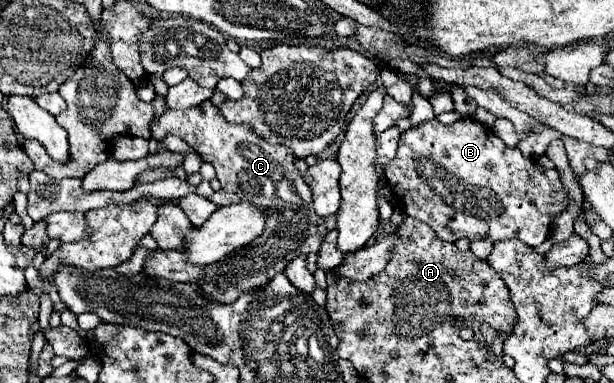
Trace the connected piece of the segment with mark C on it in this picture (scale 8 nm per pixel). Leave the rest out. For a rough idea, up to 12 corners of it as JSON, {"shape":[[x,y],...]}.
{"shape":[[205,100],[151,126],[175,134],[265,214],[265,230],[195,282],[233,304],[327,234],[287,146]]}

